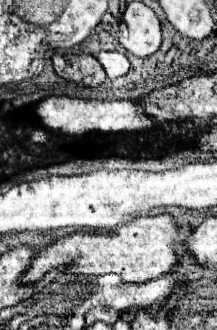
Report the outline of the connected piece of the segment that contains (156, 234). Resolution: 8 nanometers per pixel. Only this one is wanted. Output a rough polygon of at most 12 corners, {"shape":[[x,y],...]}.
{"shape":[[169,215],[71,233],[19,281],[47,271],[145,283],[177,265]]}

